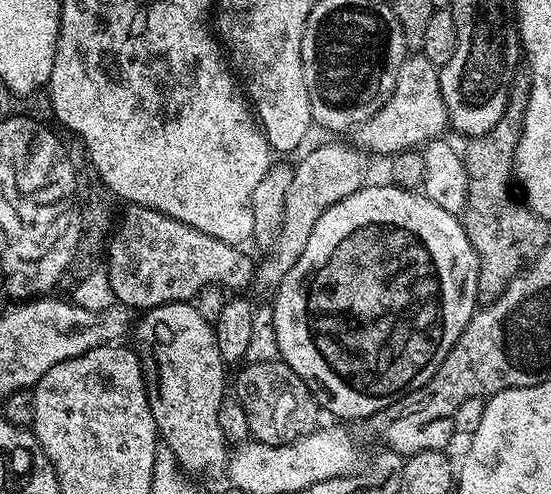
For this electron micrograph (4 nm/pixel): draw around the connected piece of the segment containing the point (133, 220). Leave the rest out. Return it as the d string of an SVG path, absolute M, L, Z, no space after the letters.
M136 206L131 213L124 215L123 220L118 221L115 229L121 235L107 241L105 271L109 278L109 286L113 286L116 301L124 307L146 310L162 304L191 302L200 290L212 286L224 290L252 287L253 260L242 252L242 247L225 242L221 238L213 238L213 234L205 234L185 222L177 222L177 218L169 218L155 208Z

